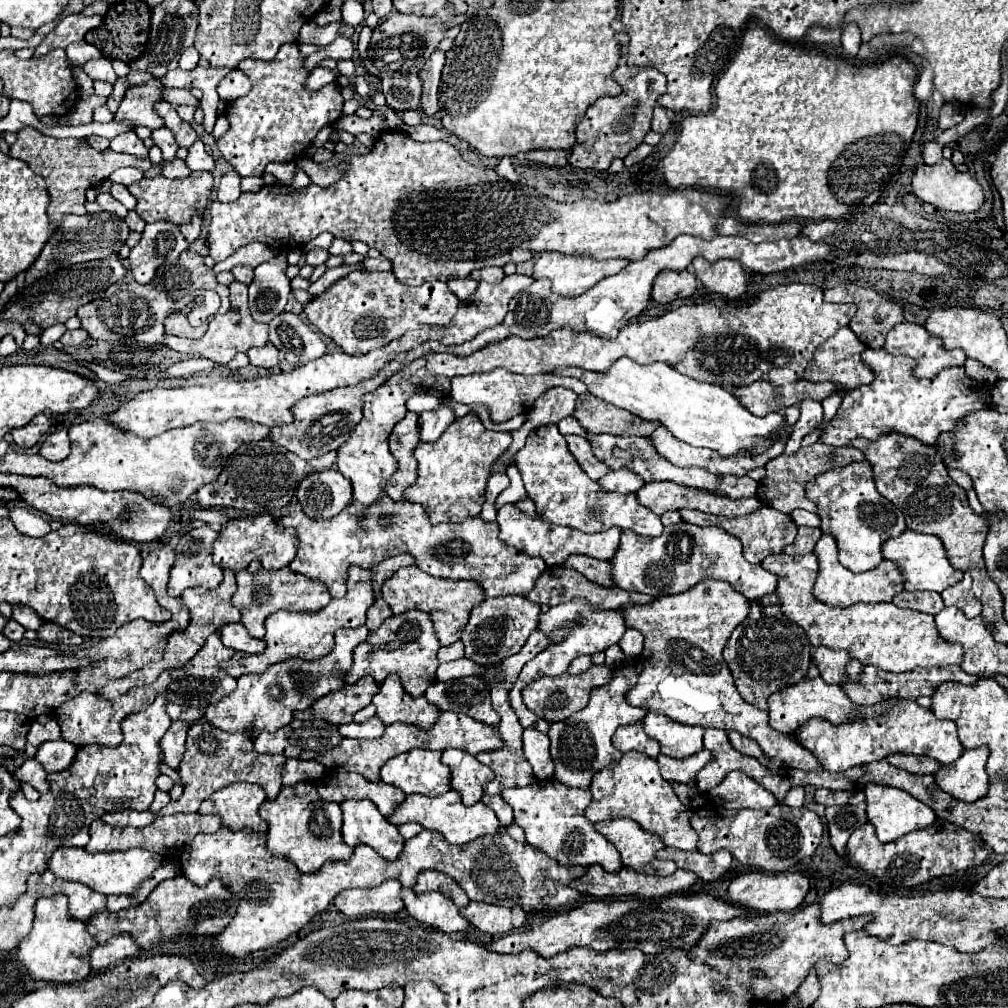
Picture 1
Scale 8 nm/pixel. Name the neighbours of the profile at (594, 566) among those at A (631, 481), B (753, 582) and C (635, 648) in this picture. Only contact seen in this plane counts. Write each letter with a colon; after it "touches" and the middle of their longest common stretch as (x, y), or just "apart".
A: apart
B: touches (610, 573)
C: apart

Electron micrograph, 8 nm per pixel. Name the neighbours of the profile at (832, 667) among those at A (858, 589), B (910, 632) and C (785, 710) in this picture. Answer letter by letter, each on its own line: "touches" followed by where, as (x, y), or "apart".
A: apart
B: touches (835, 649)
C: touches (828, 682)

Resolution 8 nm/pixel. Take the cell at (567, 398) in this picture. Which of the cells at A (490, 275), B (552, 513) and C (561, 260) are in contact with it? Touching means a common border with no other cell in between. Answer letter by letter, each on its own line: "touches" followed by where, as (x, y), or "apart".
A: apart
B: touches (542, 425)
C: apart

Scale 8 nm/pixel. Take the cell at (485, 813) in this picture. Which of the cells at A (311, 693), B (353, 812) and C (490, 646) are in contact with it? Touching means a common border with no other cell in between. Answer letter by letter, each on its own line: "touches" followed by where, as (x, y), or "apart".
A: apart
B: touches (392, 823)
C: apart

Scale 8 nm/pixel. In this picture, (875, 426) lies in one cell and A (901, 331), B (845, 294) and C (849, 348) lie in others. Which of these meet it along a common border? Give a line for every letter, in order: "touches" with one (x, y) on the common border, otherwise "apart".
A: touches (914, 364)
B: touches (875, 348)
C: touches (865, 364)

